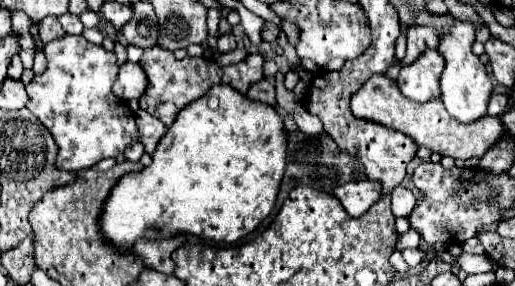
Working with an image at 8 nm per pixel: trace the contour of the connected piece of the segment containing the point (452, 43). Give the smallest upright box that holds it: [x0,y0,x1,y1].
[437,18,491,122]

